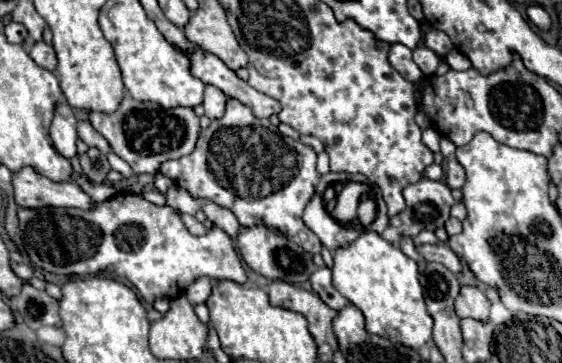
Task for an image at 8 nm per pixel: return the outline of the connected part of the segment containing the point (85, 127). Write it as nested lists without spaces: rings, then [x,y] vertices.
[[[80,121],[80,123],[78,123],[78,137],[80,137],[88,147],[96,147],[96,149],[102,151],[104,155],[112,153],[112,147],[108,147],[108,141],[106,141],[88,121]]]

